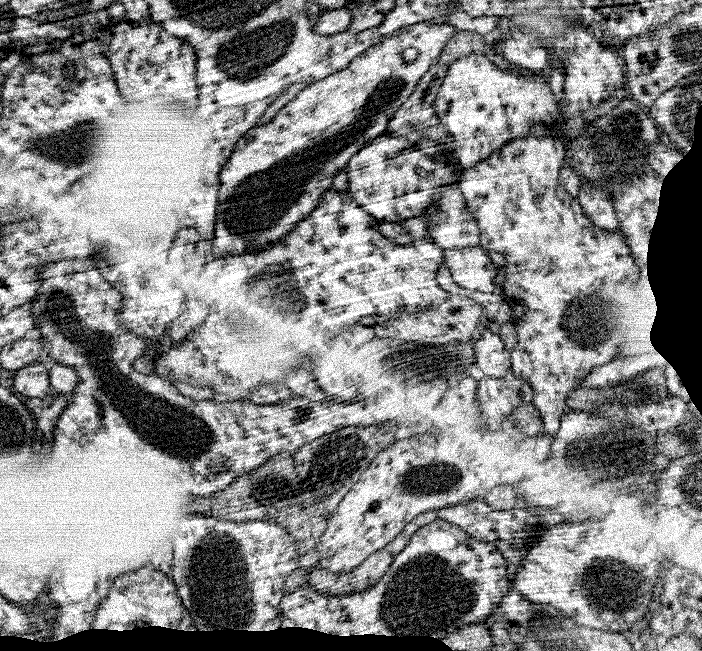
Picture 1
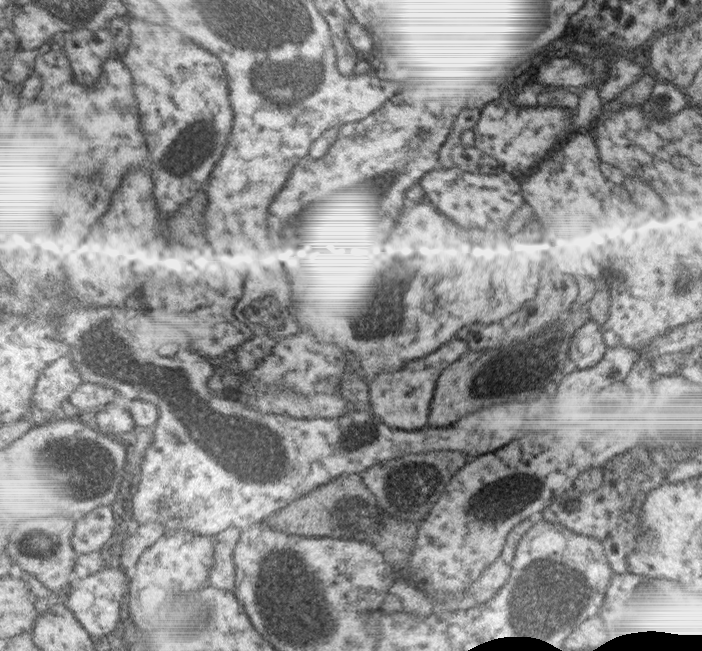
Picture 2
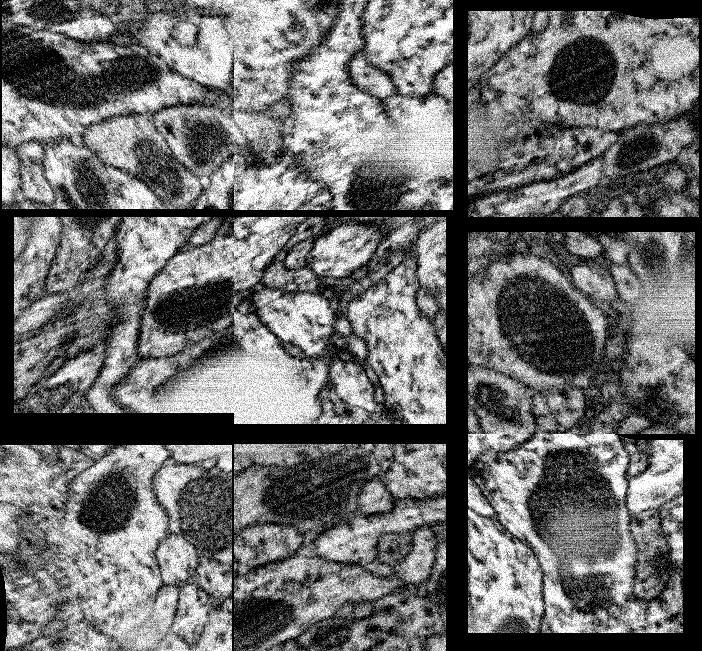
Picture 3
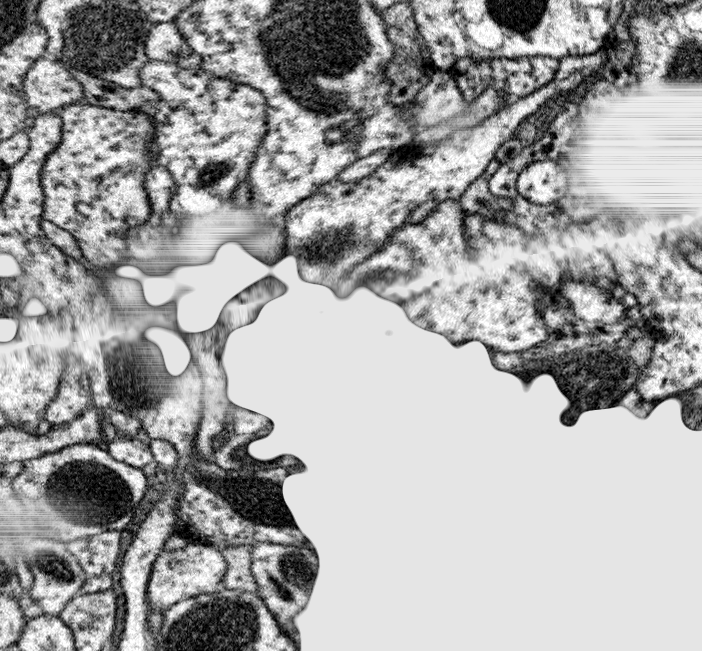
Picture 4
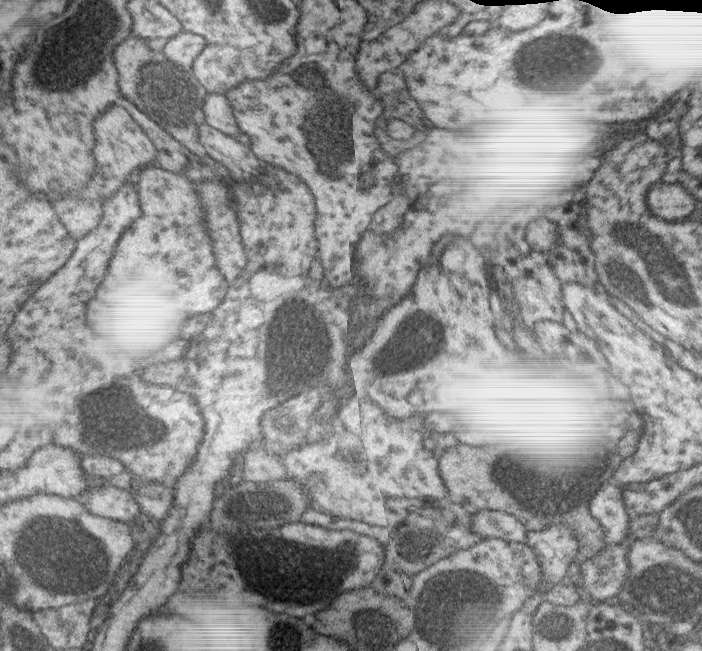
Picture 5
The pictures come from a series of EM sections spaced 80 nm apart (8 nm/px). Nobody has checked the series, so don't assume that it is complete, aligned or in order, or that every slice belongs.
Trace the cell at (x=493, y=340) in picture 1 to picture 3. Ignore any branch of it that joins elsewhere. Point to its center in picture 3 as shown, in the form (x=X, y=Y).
(x=376, y=499)

